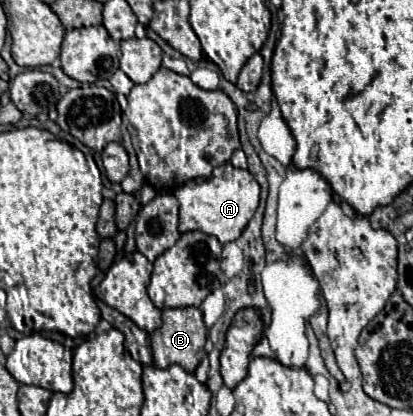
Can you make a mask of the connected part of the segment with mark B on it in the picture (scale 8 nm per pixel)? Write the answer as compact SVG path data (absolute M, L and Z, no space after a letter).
M197 307L185 309L165 309L163 325L151 333L151 349L153 349L153 365L159 369L167 369L169 365L181 365L185 371L193 373L201 363L201 347L207 341L207 327L203 323L203 315Z

